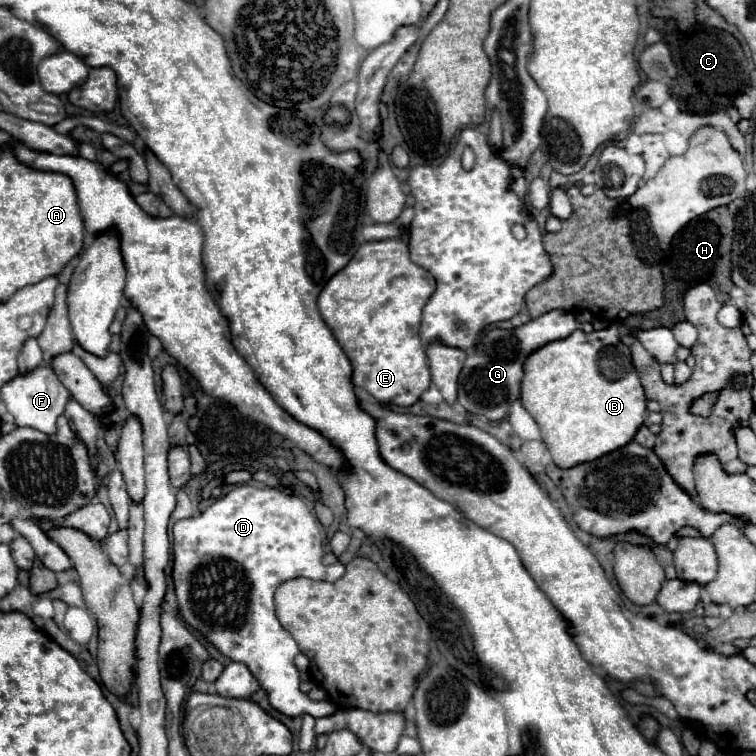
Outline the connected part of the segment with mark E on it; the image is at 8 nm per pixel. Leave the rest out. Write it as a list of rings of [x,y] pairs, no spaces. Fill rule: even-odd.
[[[400,237],[360,245],[354,259],[326,283],[324,291],[318,297],[318,309],[352,363],[354,387],[364,389],[380,403],[392,403],[398,407],[414,405],[420,395],[430,387],[430,369],[426,363],[426,353],[418,335],[418,327],[422,319],[422,307],[426,305],[434,289],[436,279],[430,271],[410,261],[408,247]]]

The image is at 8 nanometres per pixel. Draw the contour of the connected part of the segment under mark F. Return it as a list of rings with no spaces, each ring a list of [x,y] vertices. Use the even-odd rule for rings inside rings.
[[[44,363],[36,371],[30,371],[28,375],[18,375],[16,379],[12,379],[2,387],[2,401],[12,413],[16,425],[32,427],[46,435],[52,435],[56,431],[56,419],[64,413],[68,399],[70,399],[70,391],[60,383],[60,379],[52,369],[44,367]]]

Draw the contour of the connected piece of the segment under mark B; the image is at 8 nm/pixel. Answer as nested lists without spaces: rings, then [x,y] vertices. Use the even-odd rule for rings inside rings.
[[[612,323],[604,331],[574,331],[564,341],[548,343],[534,351],[524,363],[522,395],[524,409],[534,417],[542,431],[542,439],[560,469],[570,469],[588,463],[628,445],[646,421],[646,397],[632,367],[628,347],[620,341],[620,325]]]

